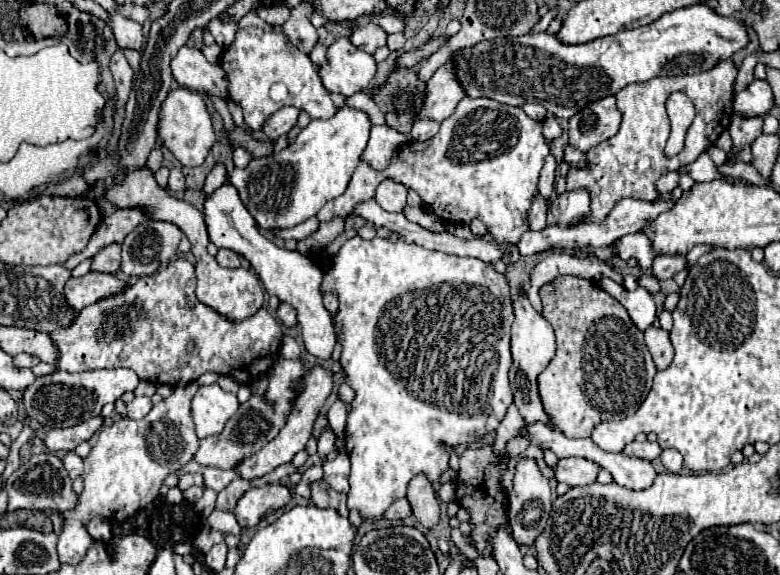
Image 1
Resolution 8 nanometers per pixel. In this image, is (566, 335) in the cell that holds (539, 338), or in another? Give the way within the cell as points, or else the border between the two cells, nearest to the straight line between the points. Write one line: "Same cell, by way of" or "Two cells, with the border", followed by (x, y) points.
Two cells, with the border (542, 313), (545, 320), (548, 320), (551, 326), (553, 326), (556, 336), (555, 357), (538, 377), (539, 394), (547, 414), (551, 417)

